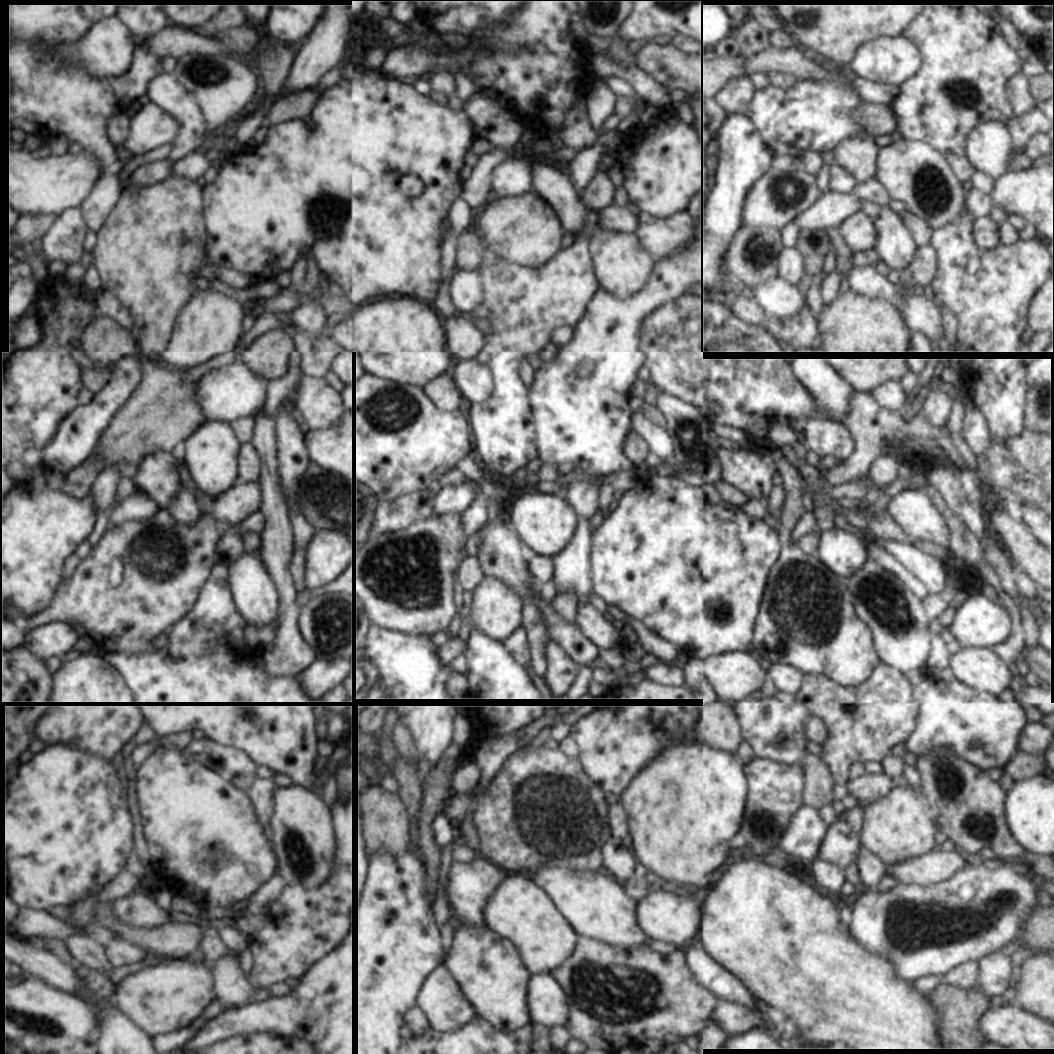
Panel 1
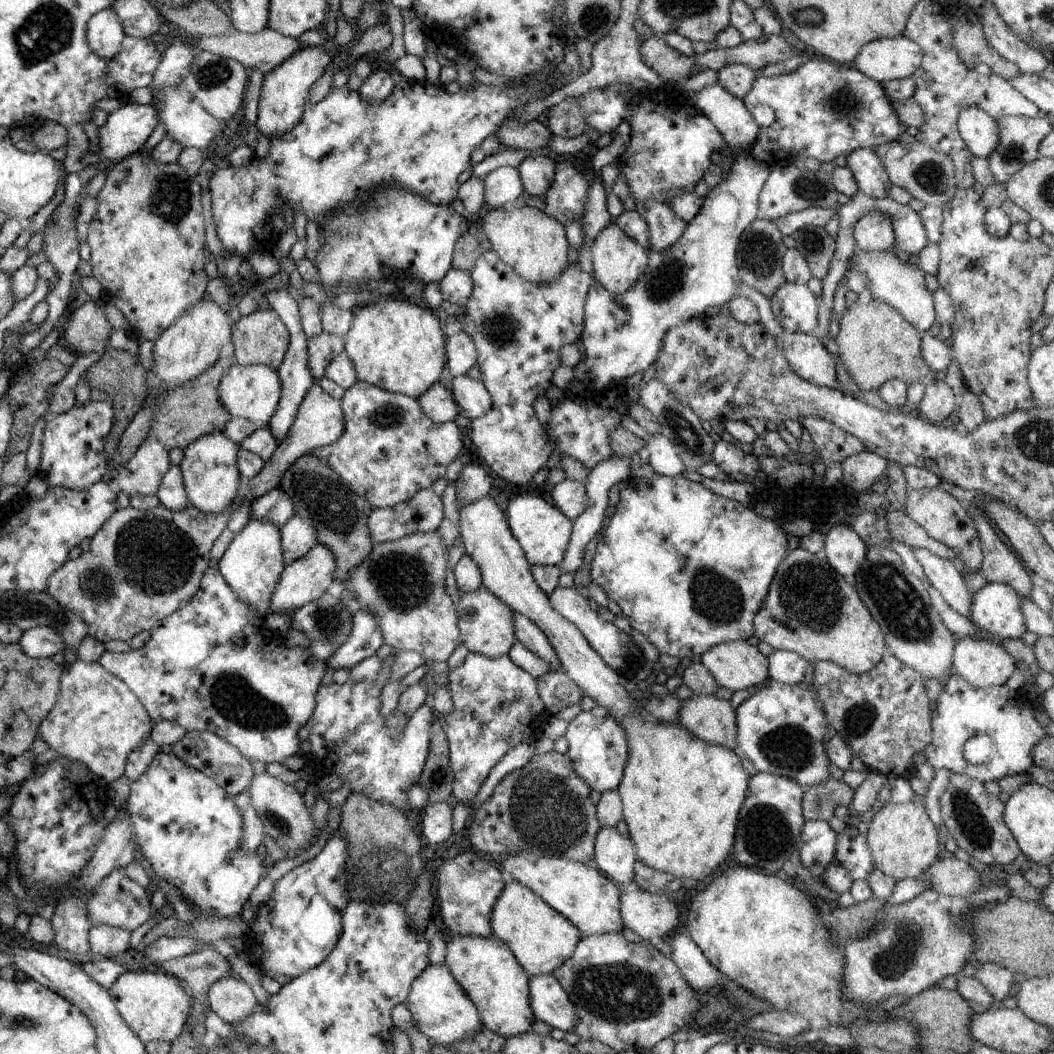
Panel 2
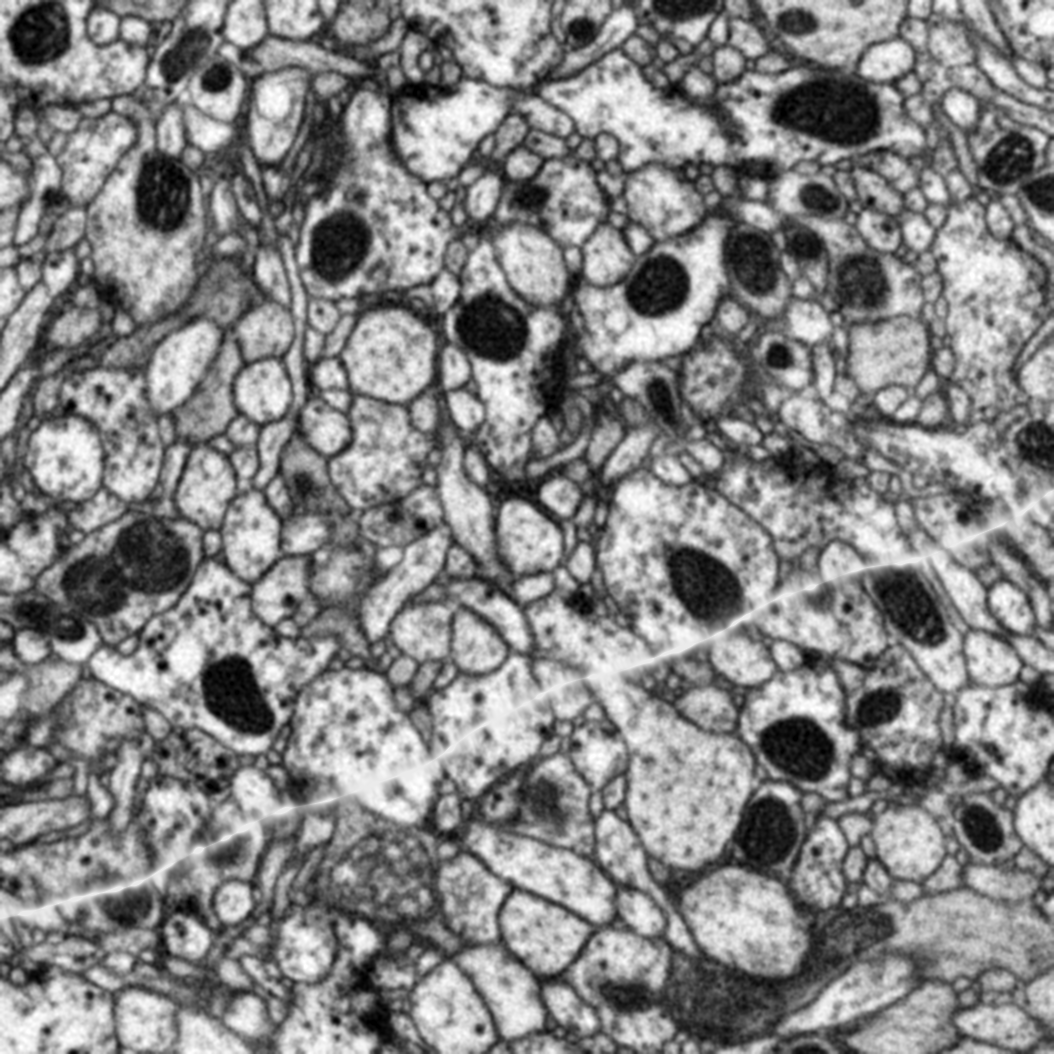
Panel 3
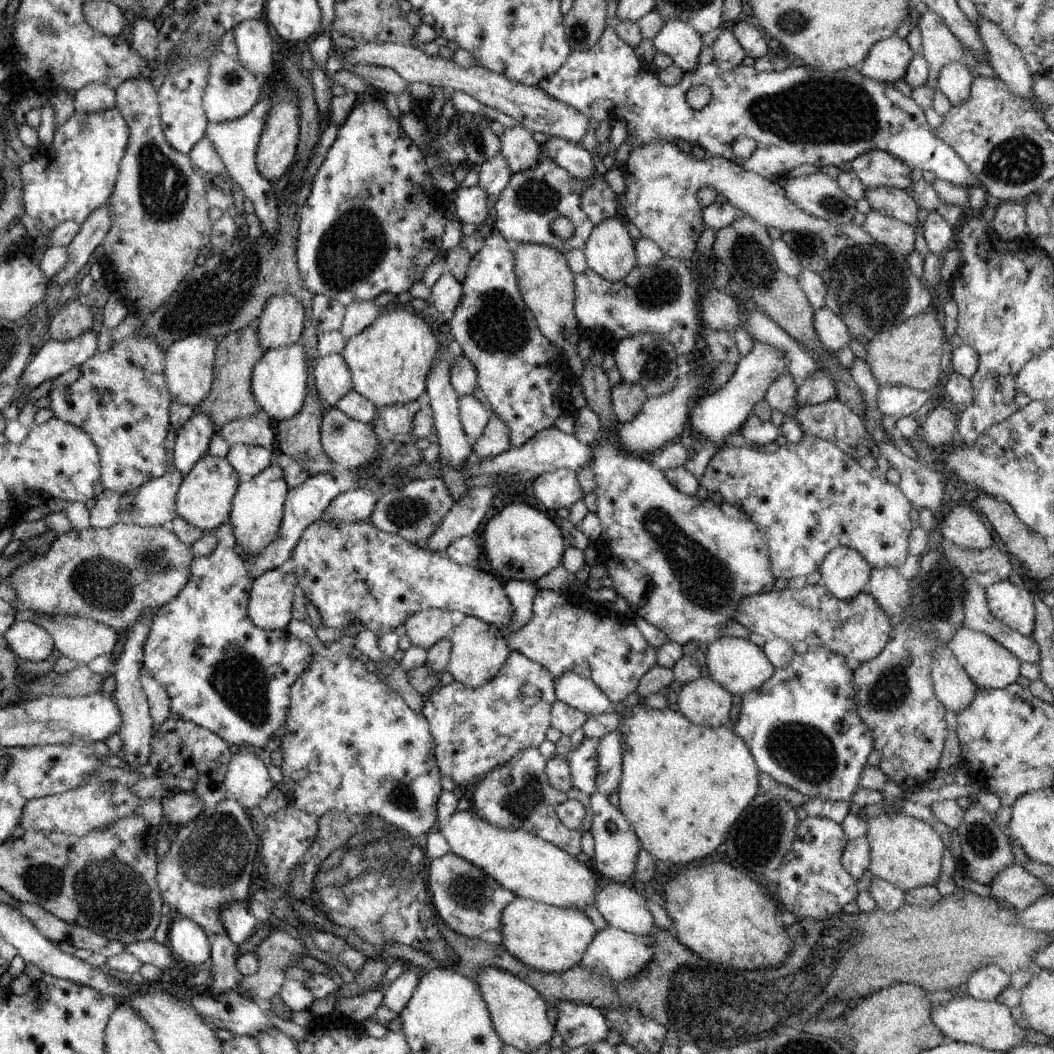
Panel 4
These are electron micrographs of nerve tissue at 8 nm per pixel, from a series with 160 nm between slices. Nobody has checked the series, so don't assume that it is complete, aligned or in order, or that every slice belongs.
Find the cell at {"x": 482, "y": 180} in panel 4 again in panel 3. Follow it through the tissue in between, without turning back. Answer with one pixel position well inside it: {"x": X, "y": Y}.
{"x": 514, "y": 129}

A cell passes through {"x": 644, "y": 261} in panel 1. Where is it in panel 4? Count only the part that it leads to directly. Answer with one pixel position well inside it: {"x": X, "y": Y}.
{"x": 611, "y": 252}

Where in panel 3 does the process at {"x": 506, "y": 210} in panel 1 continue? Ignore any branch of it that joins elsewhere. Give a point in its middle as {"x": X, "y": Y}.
{"x": 535, "y": 265}

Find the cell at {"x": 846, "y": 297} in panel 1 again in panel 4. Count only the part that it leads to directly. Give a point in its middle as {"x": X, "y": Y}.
{"x": 909, "y": 354}

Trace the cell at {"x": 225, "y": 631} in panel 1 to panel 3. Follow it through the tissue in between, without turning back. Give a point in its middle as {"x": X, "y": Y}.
{"x": 209, "y": 664}

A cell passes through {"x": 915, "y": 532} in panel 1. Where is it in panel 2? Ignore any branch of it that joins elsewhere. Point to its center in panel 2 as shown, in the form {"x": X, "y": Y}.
{"x": 943, "y": 517}

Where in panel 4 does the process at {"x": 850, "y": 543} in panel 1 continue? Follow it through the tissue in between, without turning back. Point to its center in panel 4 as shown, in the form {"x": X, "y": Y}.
{"x": 844, "y": 571}

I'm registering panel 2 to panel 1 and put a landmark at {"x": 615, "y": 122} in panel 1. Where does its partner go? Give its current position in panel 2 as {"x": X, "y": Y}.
{"x": 617, "y": 122}

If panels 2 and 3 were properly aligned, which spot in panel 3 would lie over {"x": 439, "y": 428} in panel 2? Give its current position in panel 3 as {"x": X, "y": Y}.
{"x": 434, "y": 430}

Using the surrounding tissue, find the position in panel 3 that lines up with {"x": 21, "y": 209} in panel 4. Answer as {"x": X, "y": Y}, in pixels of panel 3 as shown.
{"x": 16, "y": 211}

